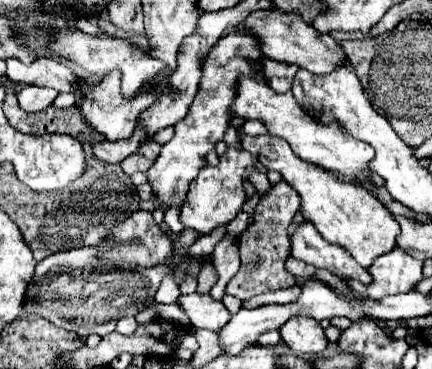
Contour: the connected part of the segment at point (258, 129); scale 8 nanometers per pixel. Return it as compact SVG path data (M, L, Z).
M247 121L239 131L241 131L241 133L247 133L247 135L255 135L255 137L269 133L267 127L265 127L261 121Z

